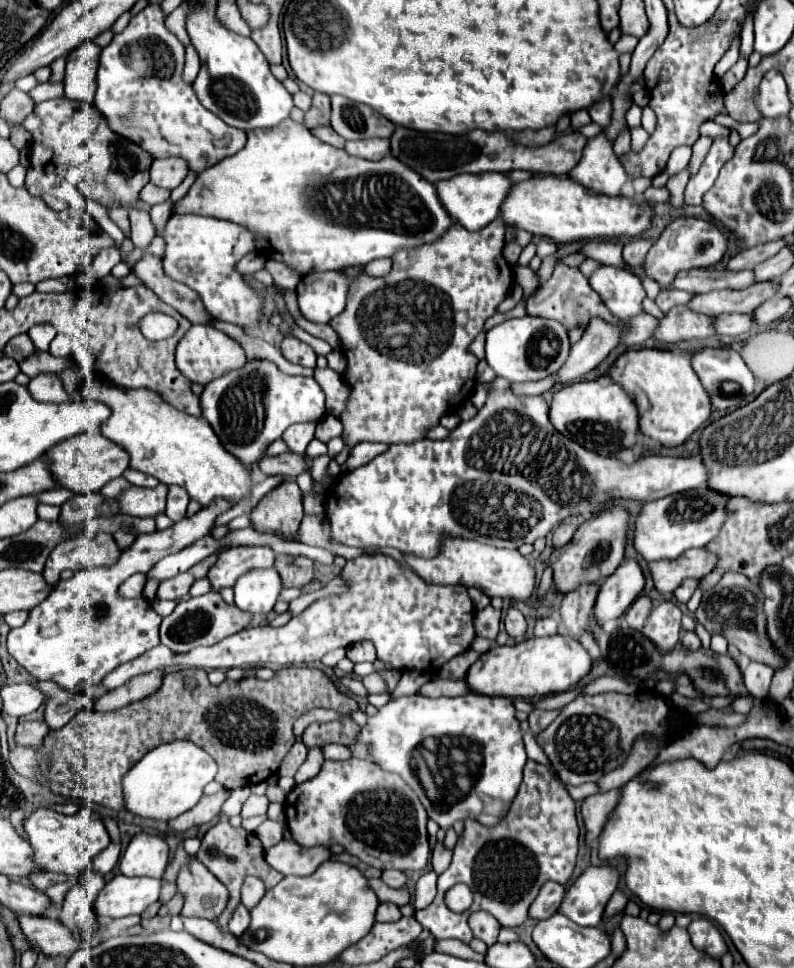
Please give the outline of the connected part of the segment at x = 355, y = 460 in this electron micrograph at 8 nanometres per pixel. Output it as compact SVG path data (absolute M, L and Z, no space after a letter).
M361 443L361 445L355 445L351 449L351 455L349 459L345 461L345 469L347 471L353 471L365 463L369 463L373 457L377 457L379 453L383 453L387 449L387 445L381 445L381 443Z

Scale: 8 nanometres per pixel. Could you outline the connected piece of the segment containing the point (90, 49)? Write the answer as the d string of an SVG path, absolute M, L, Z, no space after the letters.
M85 41L67 57L65 69L65 97L85 103L93 103L95 97L95 73L99 65L101 47L93 41Z

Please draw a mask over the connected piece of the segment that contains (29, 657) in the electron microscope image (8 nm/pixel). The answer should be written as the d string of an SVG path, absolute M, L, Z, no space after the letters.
M219 497L217 501L211 501L211 505L203 507L201 511L197 511L191 517L185 517L185 519L177 521L173 527L169 527L165 531L153 531L153 533L147 533L147 535L137 535L135 543L129 549L123 549L123 555L115 565L83 569L83 571L77 571L71 579L59 581L51 589L49 597L45 601L41 601L35 609L31 609L31 615L29 615L27 623L23 627L11 629L9 639L7 639L9 653L17 659L17 663L21 667L25 667L39 681L55 681L63 689L67 689L71 693L79 693L79 691L85 691L85 689L101 683L103 677L107 673L111 673L115 667L119 667L119 665L123 665L131 659L143 655L145 651L153 649L155 645L159 645L161 617L141 597L139 599L121 599L117 595L119 585L135 573L147 573L161 557L177 553L177 551L185 549L187 545L199 541L201 537L209 535L213 525L215 525L215 519L221 513L225 513L227 509L231 509L231 503Z

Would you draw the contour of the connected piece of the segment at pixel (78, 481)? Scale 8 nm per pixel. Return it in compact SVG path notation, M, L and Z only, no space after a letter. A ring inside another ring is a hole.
M81 433L77 437L69 437L69 441L53 445L49 453L43 455L43 459L47 461L55 481L61 487L73 491L75 495L89 495L101 491L105 483L109 483L115 477L121 477L123 471L129 467L129 455L119 445L105 439L103 435L91 433Z

